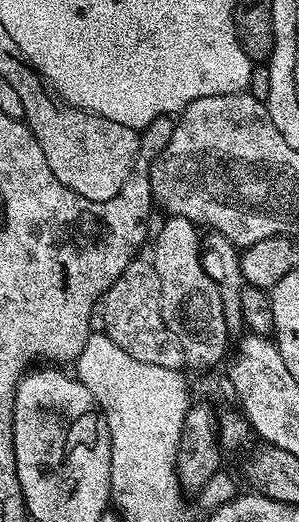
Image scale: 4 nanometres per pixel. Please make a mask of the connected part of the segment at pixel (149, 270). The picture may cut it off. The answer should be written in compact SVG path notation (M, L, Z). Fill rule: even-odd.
M139 257L131 261L128 269L116 277L116 281L107 290L100 300L101 330L128 353L128 357L136 357L136 361L144 361L148 365L160 365L164 369L179 370L183 366L182 350L174 339L174 334L166 328L162 316L162 302L160 301L160 281L156 277L156 269L149 258Z

